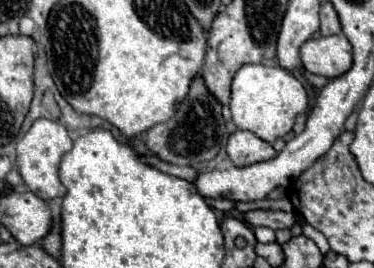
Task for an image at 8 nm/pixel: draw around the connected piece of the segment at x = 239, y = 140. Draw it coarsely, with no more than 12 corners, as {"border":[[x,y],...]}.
{"border":[[237,130],[227,140],[235,166],[271,160],[277,152],[253,132]]}

